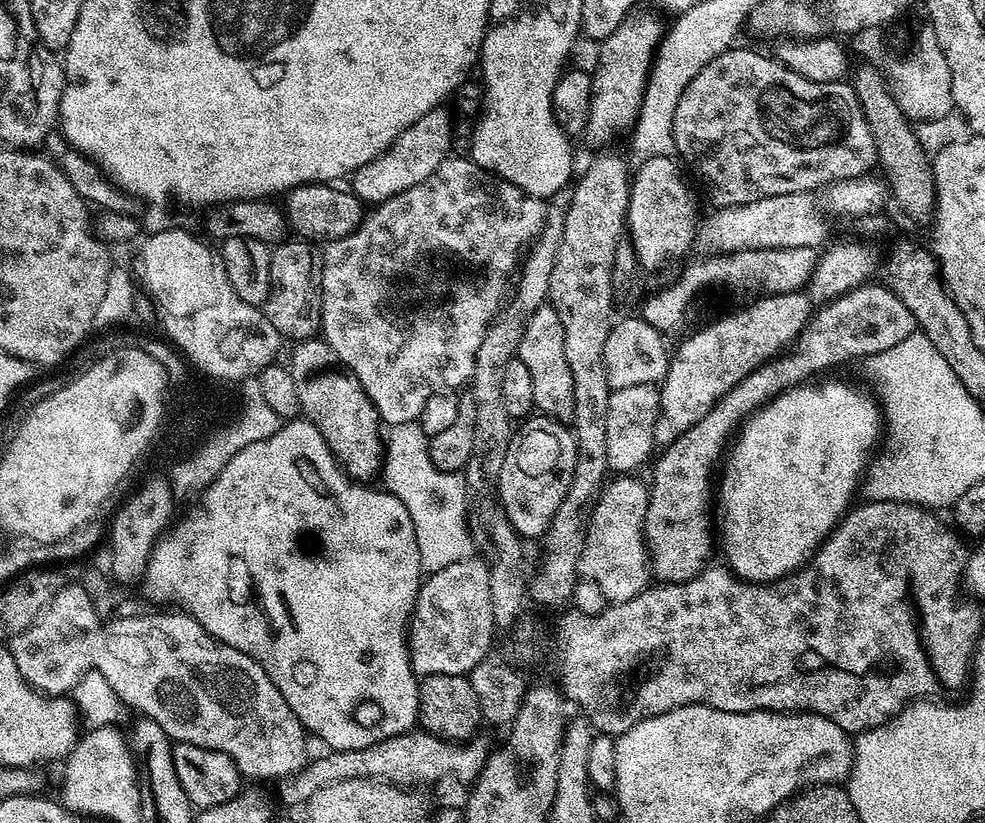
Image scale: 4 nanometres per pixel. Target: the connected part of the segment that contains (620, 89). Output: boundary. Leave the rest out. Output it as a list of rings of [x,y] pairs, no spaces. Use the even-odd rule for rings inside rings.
[[[629,15],[599,45],[600,65],[592,72],[592,101],[588,124],[584,127],[583,139],[592,144],[608,146],[615,132],[635,124],[640,107],[643,106],[644,91],[648,85],[657,48],[666,33],[666,24],[656,16]]]

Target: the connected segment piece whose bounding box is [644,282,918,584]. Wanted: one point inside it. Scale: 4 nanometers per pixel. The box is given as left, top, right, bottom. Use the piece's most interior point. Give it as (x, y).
(870, 319)

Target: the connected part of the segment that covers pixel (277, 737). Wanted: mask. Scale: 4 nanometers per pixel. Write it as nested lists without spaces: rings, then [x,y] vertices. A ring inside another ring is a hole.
[[[172,611],[176,612],[148,612],[152,618],[148,620],[148,640],[156,636],[156,648],[148,648],[148,652],[132,652],[132,660],[128,660],[128,664],[124,664],[124,660],[120,660],[120,664],[112,664],[112,672],[108,672],[106,679],[121,705],[128,707],[129,704],[141,717],[152,719],[176,744],[193,744],[226,754],[236,763],[241,777],[253,776],[256,780],[276,782],[305,767],[309,759],[308,744],[304,741],[306,730],[294,710],[290,710],[286,698],[282,698],[278,686],[270,682],[266,670],[262,670],[250,654],[242,654],[242,650],[234,650],[234,646],[215,640],[187,612]]]

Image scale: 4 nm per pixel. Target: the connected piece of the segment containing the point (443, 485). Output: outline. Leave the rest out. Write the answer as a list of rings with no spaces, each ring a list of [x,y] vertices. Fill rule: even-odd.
[[[419,421],[391,425],[386,432],[382,478],[385,478],[383,487],[406,506],[418,539],[420,565],[431,574],[467,559],[473,553],[474,538],[468,521],[467,477],[460,472],[444,472],[435,467],[430,458],[429,442],[430,437]]]

